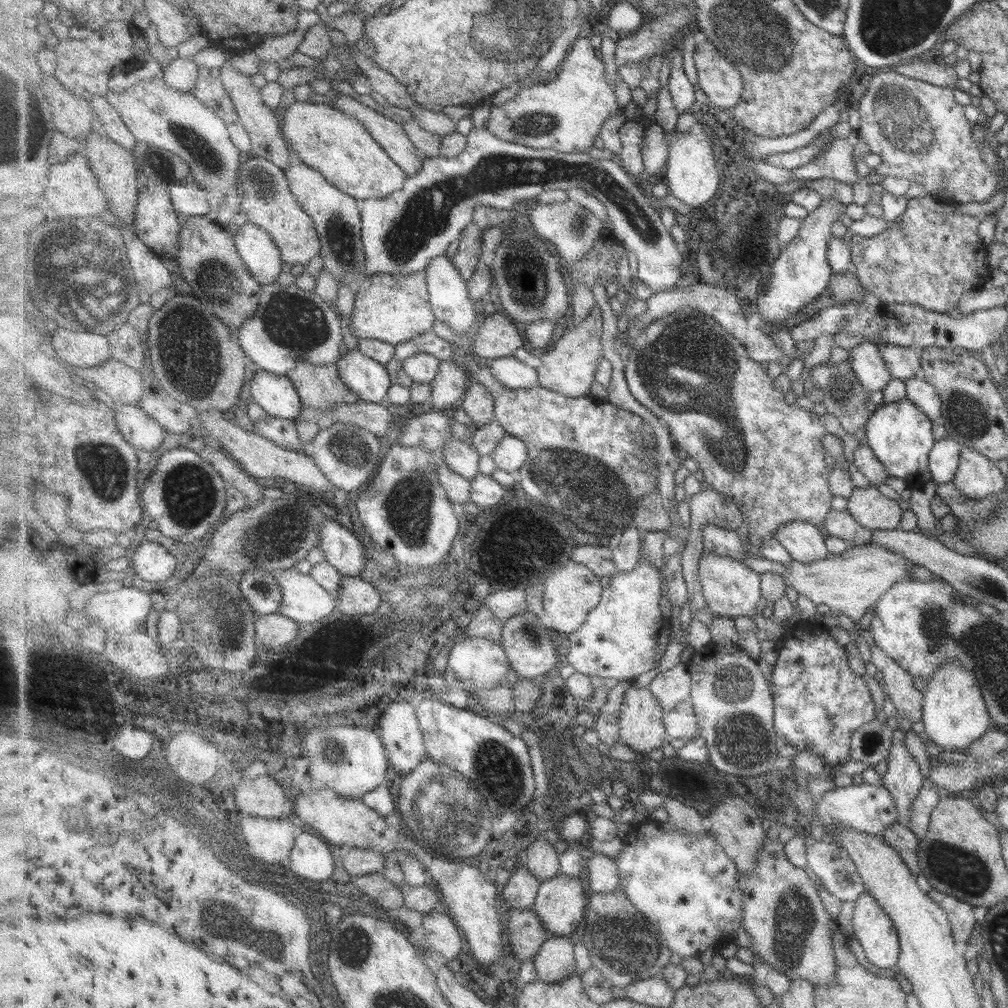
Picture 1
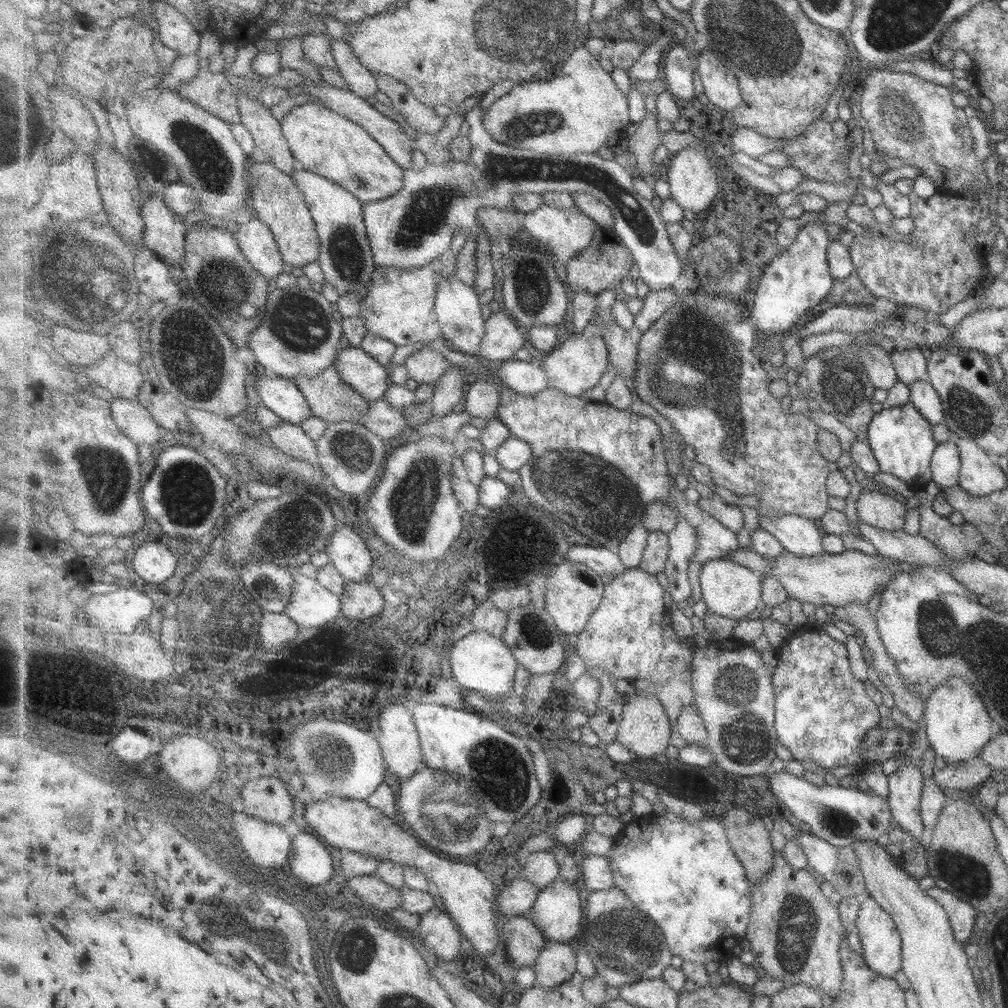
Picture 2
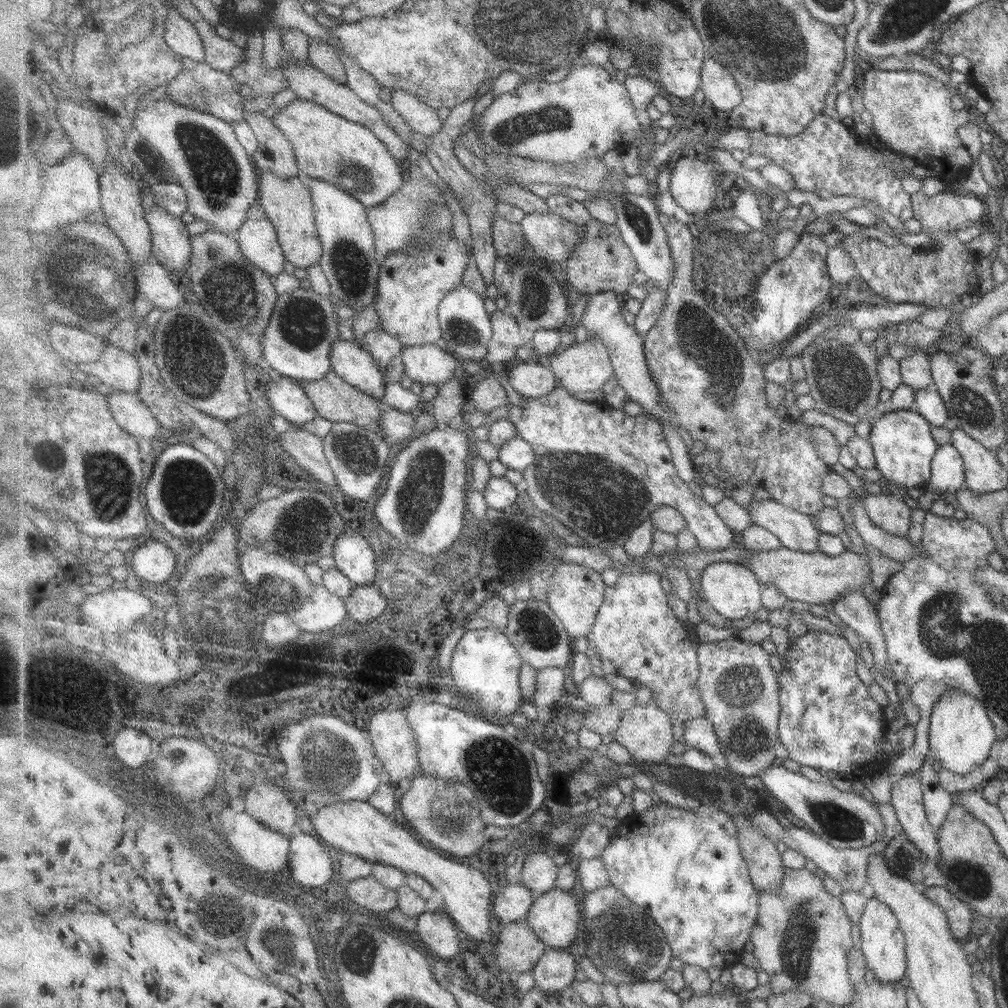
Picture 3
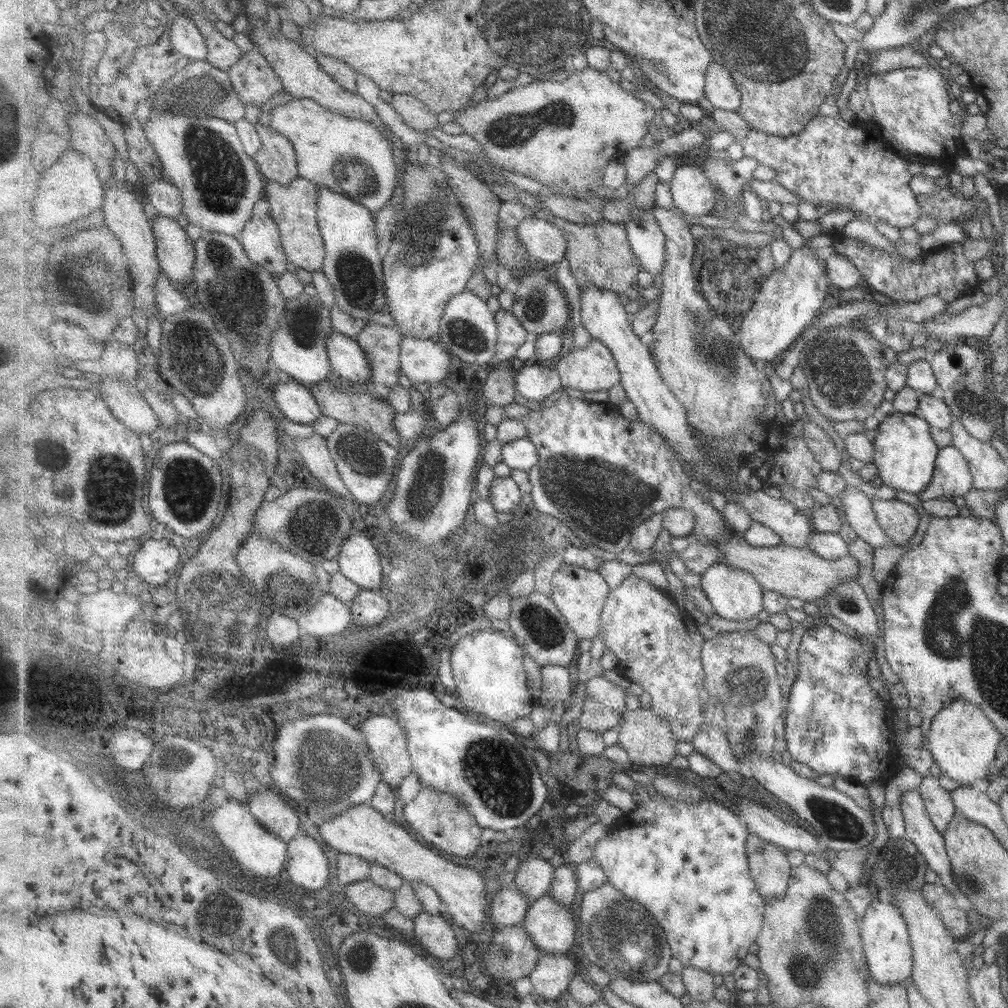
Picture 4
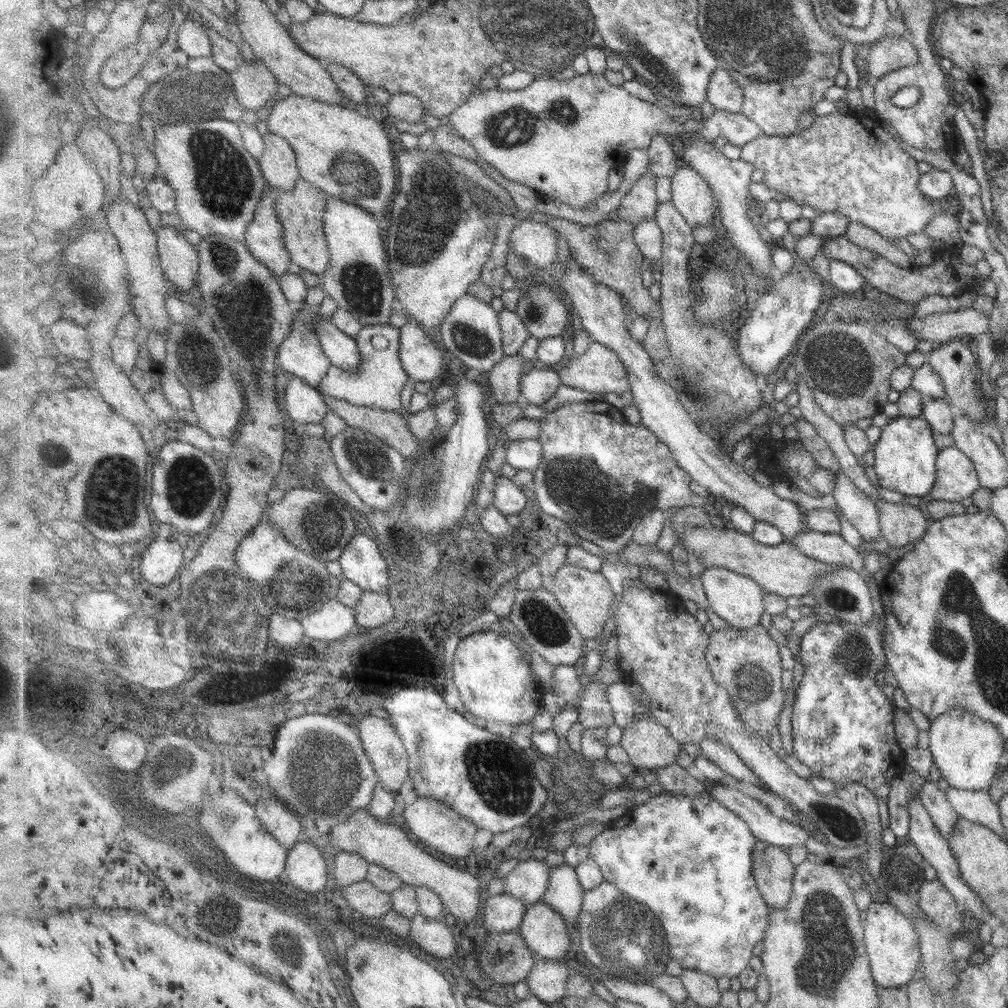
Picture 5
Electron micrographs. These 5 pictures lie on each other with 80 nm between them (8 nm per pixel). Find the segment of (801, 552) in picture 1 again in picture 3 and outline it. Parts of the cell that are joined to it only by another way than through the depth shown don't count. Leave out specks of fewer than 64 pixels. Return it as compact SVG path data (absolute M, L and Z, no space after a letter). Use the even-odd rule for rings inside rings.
M775 499L749 502L756 526L775 534L781 545L795 552L819 552L819 531L815 517L799 512Z

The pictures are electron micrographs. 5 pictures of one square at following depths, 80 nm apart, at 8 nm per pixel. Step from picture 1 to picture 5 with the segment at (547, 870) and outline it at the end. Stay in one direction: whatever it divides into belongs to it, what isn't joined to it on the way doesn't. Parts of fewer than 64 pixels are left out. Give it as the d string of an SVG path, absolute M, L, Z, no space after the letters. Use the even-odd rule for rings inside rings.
M542 860L522 861L504 877L504 892L525 906L542 902L550 883L551 869Z

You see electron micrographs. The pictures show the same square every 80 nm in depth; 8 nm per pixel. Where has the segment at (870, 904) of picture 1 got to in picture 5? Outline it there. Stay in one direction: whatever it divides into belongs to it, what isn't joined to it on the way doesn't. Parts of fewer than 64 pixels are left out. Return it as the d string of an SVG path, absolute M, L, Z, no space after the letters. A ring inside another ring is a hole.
M889 902L871 903L865 919L866 949L875 982L883 988L902 988L917 978L920 967L920 936L915 922Z

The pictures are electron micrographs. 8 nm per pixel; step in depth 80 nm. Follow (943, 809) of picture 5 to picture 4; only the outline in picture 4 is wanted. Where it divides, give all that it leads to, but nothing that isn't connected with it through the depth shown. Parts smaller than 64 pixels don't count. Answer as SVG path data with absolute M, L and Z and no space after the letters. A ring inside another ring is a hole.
M929 774L921 779L918 791L931 824L939 834L943 834L955 812L950 793Z

